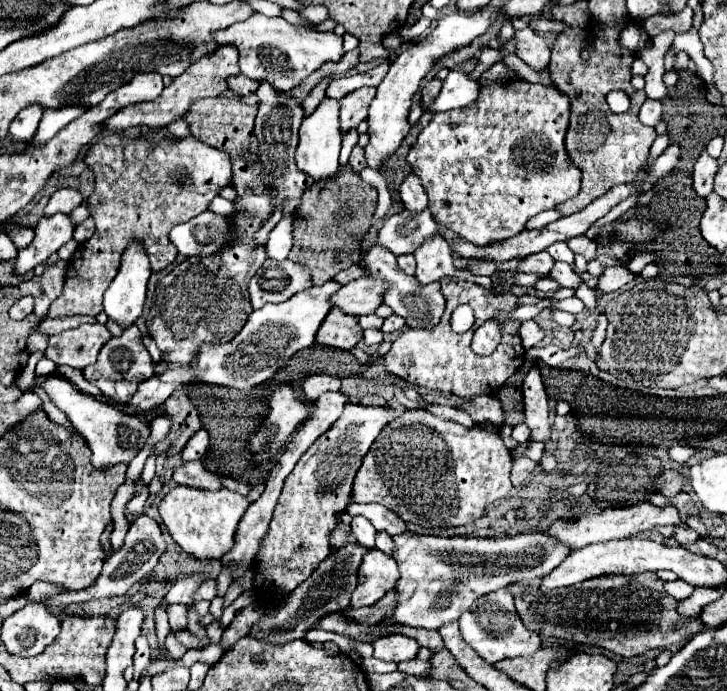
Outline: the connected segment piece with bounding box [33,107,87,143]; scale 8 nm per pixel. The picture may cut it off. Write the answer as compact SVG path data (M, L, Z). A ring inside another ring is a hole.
M63 107L59 111L43 111L43 119L39 123L33 143L49 141L59 129L63 129L67 123L71 123L71 119L75 119L77 115L81 115L85 111L87 109L81 109L81 107Z

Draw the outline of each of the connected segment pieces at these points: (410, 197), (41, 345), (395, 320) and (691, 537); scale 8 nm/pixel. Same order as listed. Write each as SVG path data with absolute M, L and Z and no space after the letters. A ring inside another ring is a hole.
M409 173L405 177L405 181L403 181L401 189L399 189L399 195L401 195L401 201L403 201L405 209L409 209L413 213L419 213L419 211L423 211L427 207L427 195L425 195L425 191L421 187L421 181L413 173Z
M39 323L33 325L33 331L31 331L29 339L27 339L27 349L29 349L29 353L43 351L43 349L47 347L47 335L41 333L41 331L37 331L37 327L39 327Z
M391 315L383 323L383 333L393 333L393 331L401 331L401 329L405 329L405 319L401 319L399 315Z
M676 526L674 529L674 538L679 544L685 546L689 543L695 543L701 537L699 534L690 527Z

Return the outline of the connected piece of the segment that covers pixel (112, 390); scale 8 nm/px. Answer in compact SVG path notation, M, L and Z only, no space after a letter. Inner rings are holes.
M137 325L125 329L119 337L113 337L109 339L99 357L97 357L97 363L95 365L89 365L83 369L83 375L87 381L91 381L93 385L97 385L103 395L107 399L111 399L113 403L117 405L125 405L129 397L133 397L133 391L137 391L137 385L149 377L153 377L155 369L153 369L153 361L151 361L151 355L149 351L145 349L143 345L143 339L141 339L141 331L137 329Z

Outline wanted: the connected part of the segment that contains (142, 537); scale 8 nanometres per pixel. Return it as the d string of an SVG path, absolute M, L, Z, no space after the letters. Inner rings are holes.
M147 515L139 516L129 527L127 535L125 535L125 543L121 549L117 549L111 557L105 559L101 577L97 579L95 587L91 591L69 591L69 593L57 593L53 597L49 597L45 603L51 607L63 607L69 603L83 603L83 601L91 601L91 599L101 599L101 597L119 597L129 593L129 589L143 581L145 577L151 575L151 571L155 569L159 557L165 553L167 543L163 539L161 527L155 519Z

